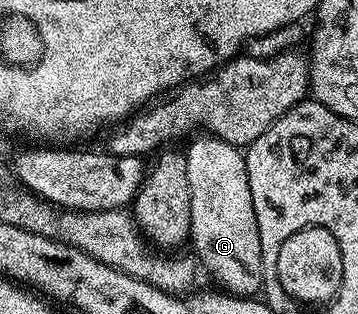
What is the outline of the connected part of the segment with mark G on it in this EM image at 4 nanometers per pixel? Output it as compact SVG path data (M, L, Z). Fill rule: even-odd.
M200 135L192 140L187 142L186 148L191 248L196 248L194 253L199 264L203 268L205 265L229 294L255 298L264 287L262 243L258 239L258 219L254 215L254 199L250 199L244 153L237 146L211 135Z

